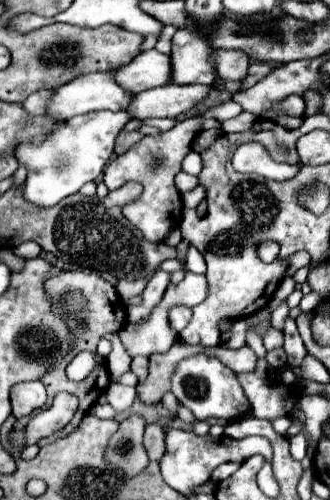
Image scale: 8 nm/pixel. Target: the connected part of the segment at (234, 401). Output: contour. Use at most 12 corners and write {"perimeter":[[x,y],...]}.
{"perimeter":[[195,354],[171,392],[199,420],[241,420],[251,408],[231,368]]}

